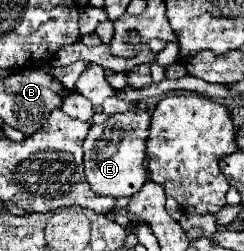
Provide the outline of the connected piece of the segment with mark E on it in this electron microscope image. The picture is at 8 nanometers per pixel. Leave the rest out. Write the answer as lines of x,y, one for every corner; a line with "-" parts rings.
139,102
135,112
121,112
107,116
103,124
93,124
83,144
85,150
85,176
91,190
103,196
133,196
147,182
147,132
151,124
149,106

